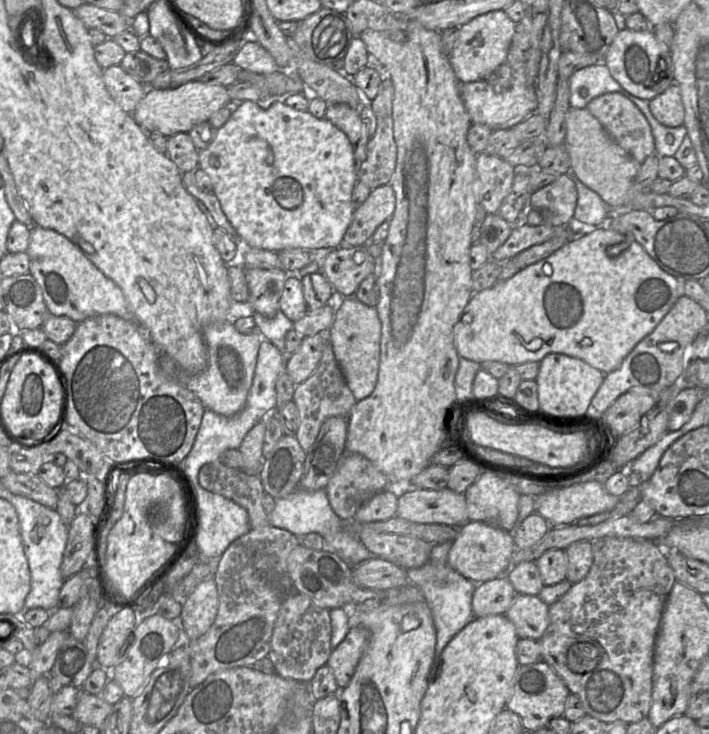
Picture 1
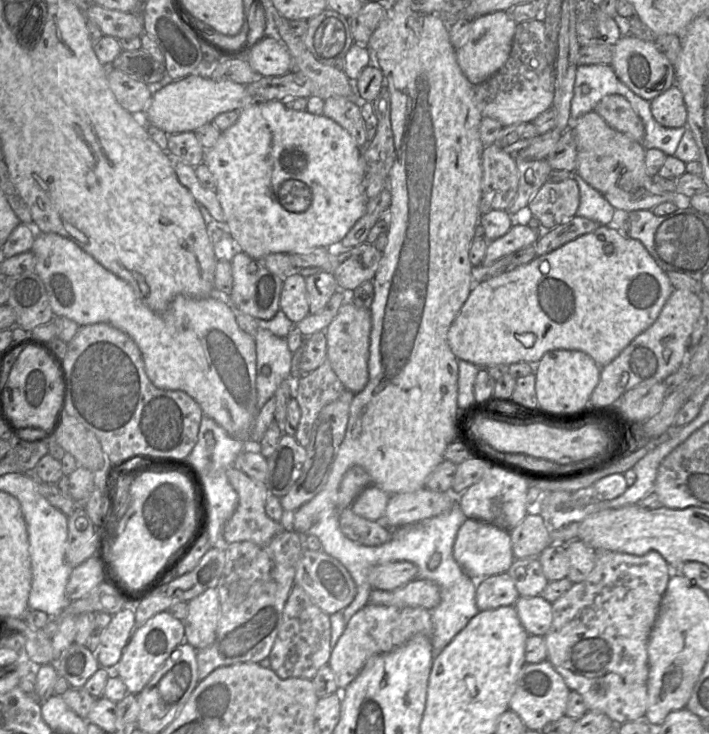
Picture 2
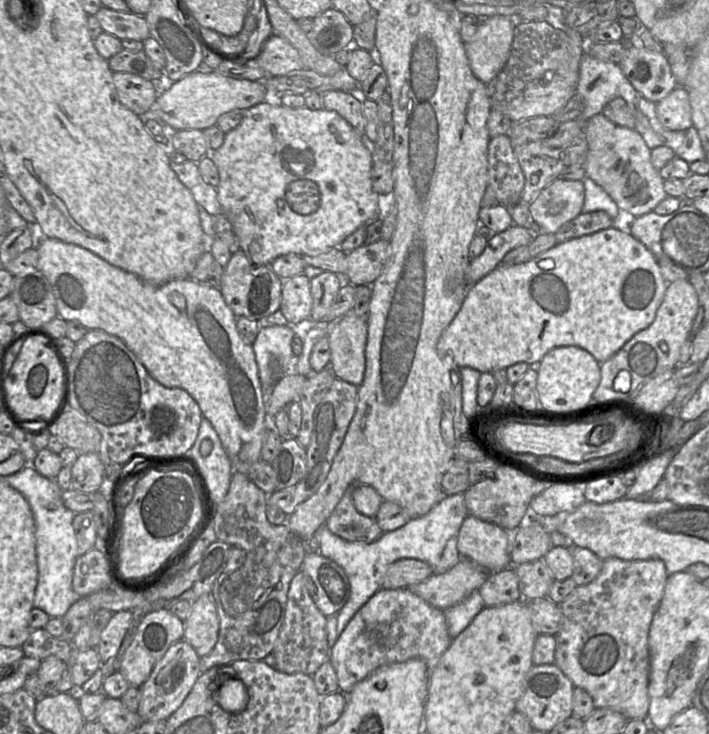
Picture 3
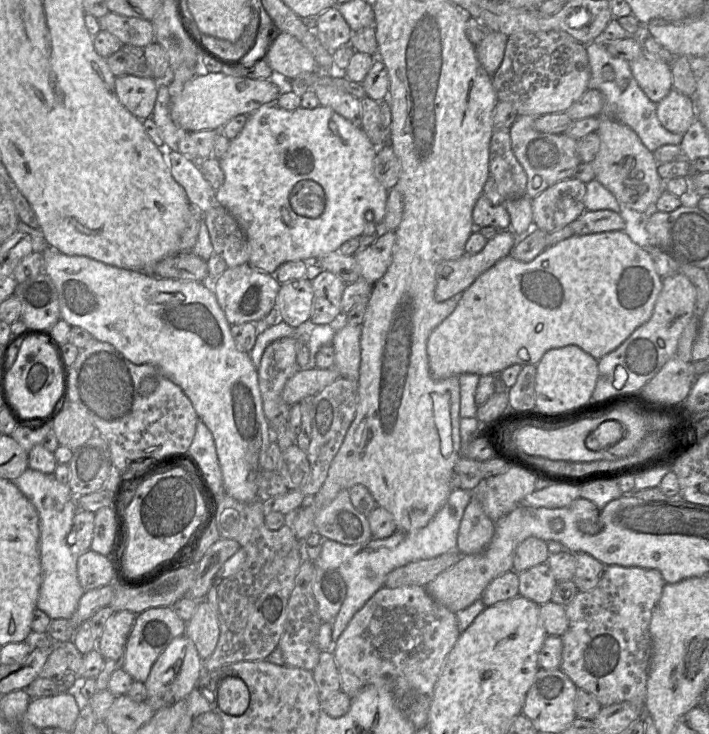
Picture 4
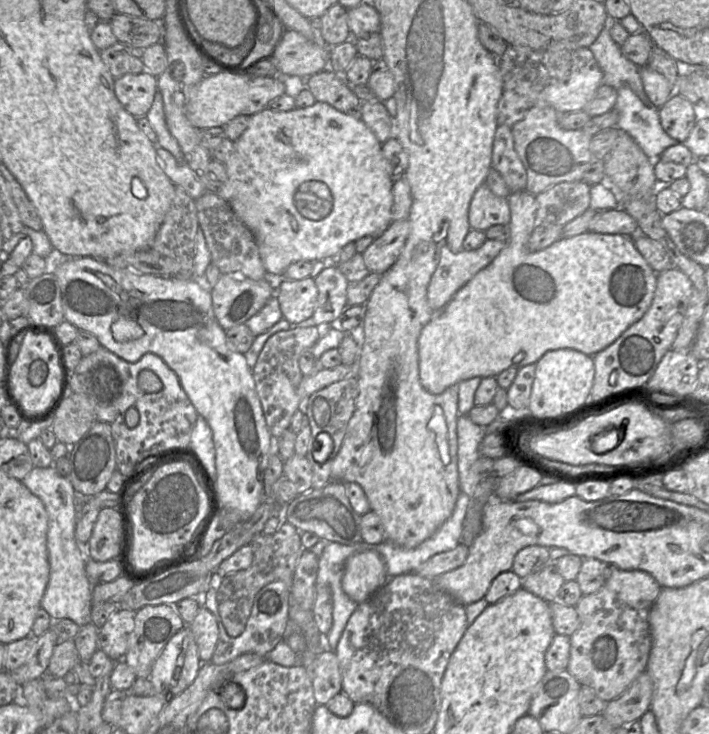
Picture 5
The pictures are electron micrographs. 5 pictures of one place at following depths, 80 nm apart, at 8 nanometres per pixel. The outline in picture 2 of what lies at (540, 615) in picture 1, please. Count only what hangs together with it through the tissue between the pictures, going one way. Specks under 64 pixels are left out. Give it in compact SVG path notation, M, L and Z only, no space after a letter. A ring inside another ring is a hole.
M542 596L520 597L514 604L519 620L529 635L545 636L551 628L552 604Z

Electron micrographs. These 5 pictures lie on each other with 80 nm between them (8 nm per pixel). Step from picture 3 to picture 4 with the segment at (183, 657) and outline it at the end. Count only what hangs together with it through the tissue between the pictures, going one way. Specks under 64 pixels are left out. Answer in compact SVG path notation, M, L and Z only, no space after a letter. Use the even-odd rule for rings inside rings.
M185 634L175 638L154 662L147 680L146 702L158 711L186 698L195 688L202 674L202 659L193 641Z

